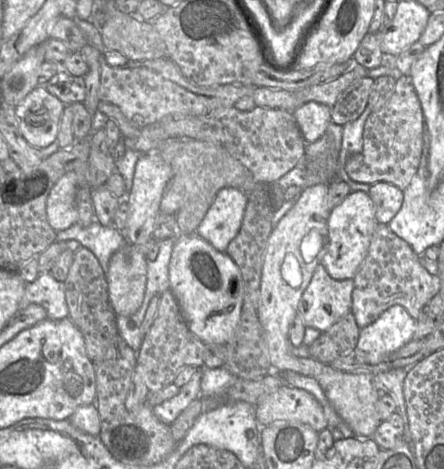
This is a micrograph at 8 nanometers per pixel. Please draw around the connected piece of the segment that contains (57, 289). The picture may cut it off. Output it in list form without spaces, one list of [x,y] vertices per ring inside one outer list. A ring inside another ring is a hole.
[[[40,272],[35,281],[25,284],[24,294],[19,302],[23,310],[30,304],[39,304],[53,320],[69,317],[69,309],[65,299],[65,286],[50,273]]]

